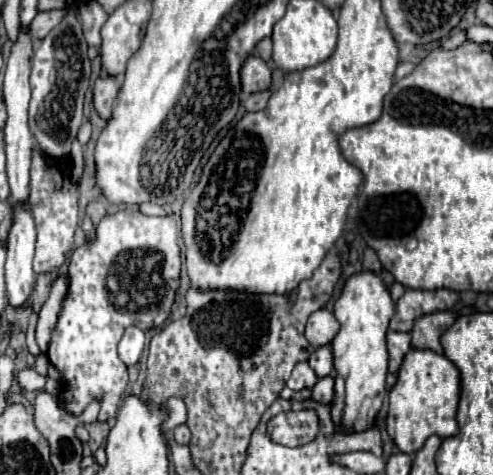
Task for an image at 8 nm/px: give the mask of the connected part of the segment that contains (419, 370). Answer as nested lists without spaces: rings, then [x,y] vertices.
[[[411,349],[397,375],[397,383],[389,391],[389,415],[387,433],[393,437],[403,453],[415,453],[423,447],[425,439],[439,435],[441,439],[451,437],[459,431],[457,427],[457,403],[461,391],[459,369],[439,353],[431,349]]]

